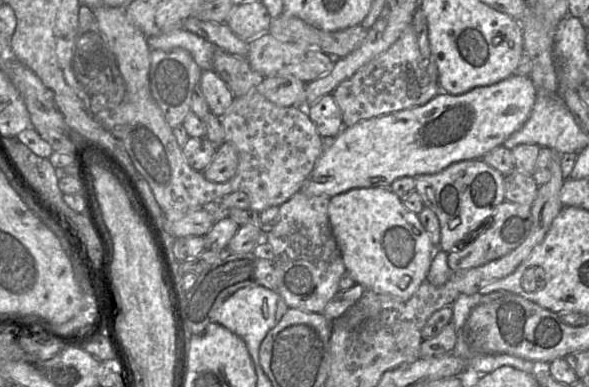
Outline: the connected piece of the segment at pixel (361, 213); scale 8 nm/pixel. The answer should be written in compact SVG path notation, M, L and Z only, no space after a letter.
M389 187L356 188L331 197L328 205L328 218L346 270L351 274L355 282L362 285L367 291L371 291L375 294L390 295L398 300L408 300L414 295L421 283L427 280L427 275L430 270L436 248L432 244L429 234L422 226L419 216L408 210L403 205L402 199L398 197Z

